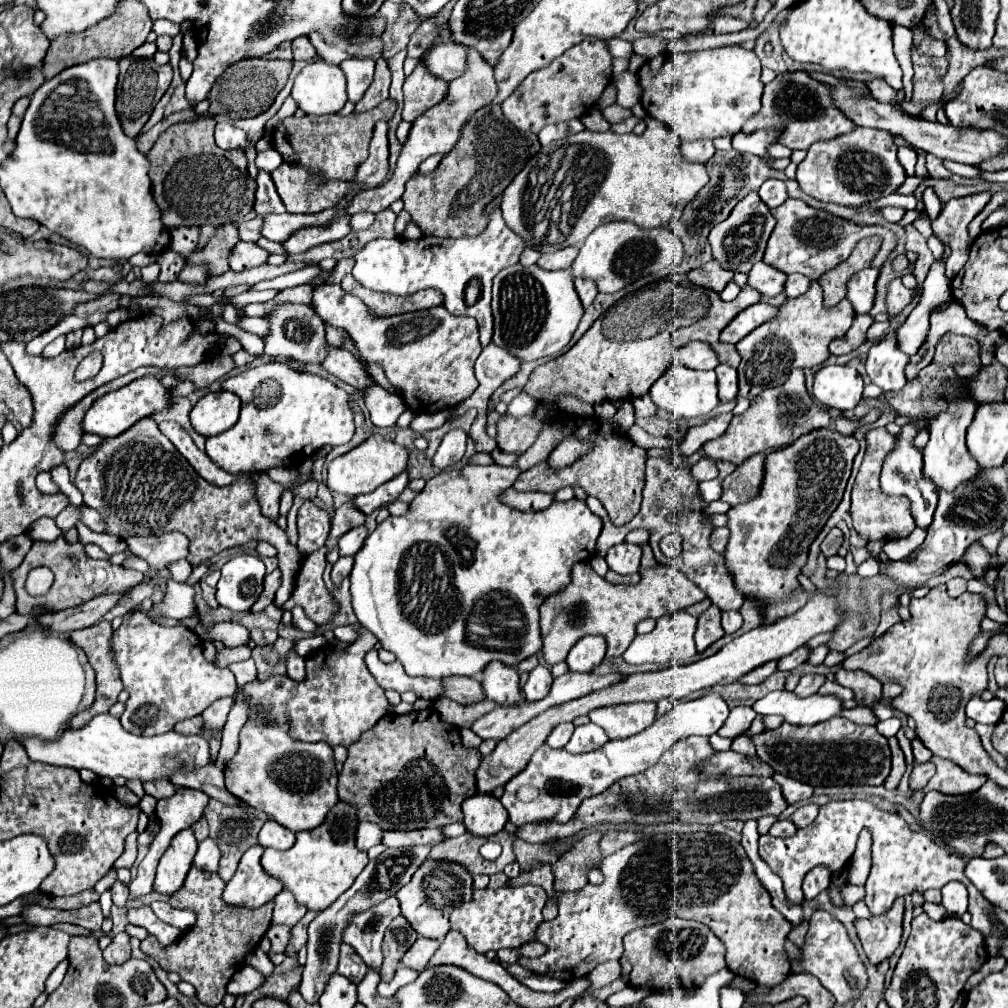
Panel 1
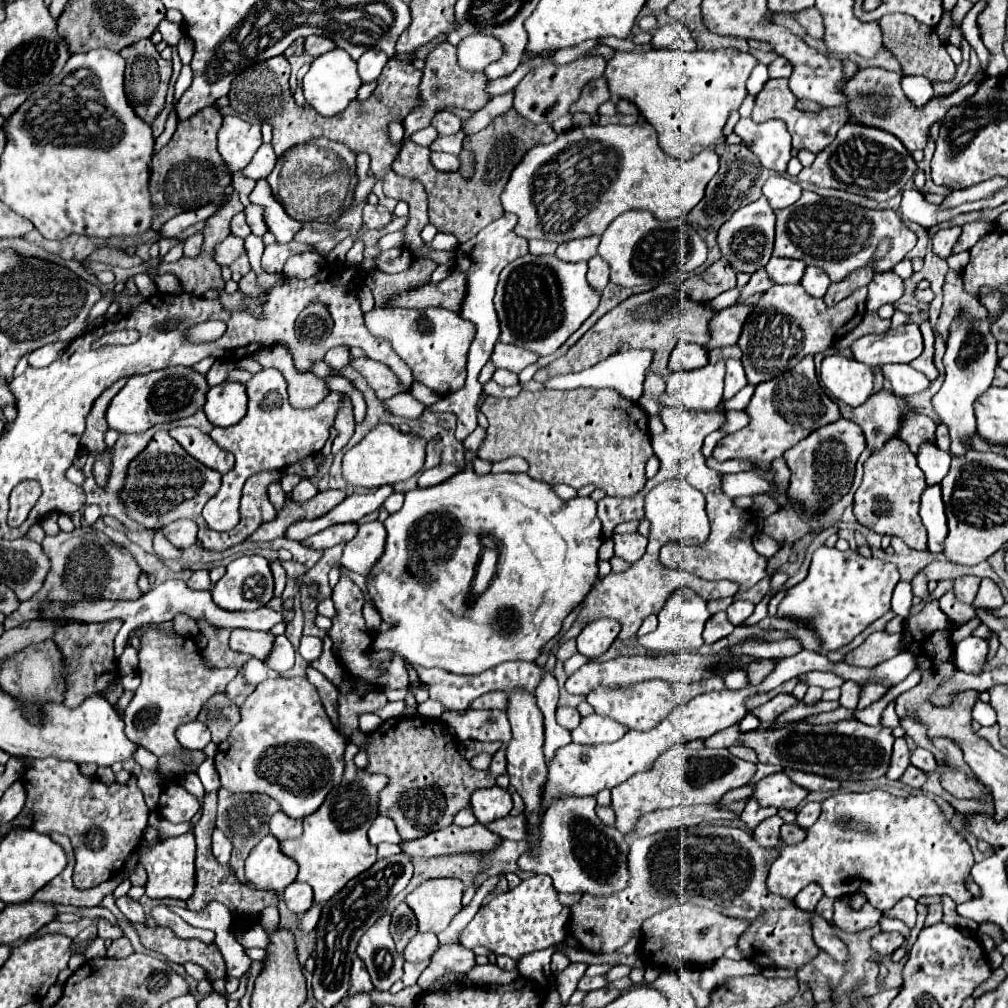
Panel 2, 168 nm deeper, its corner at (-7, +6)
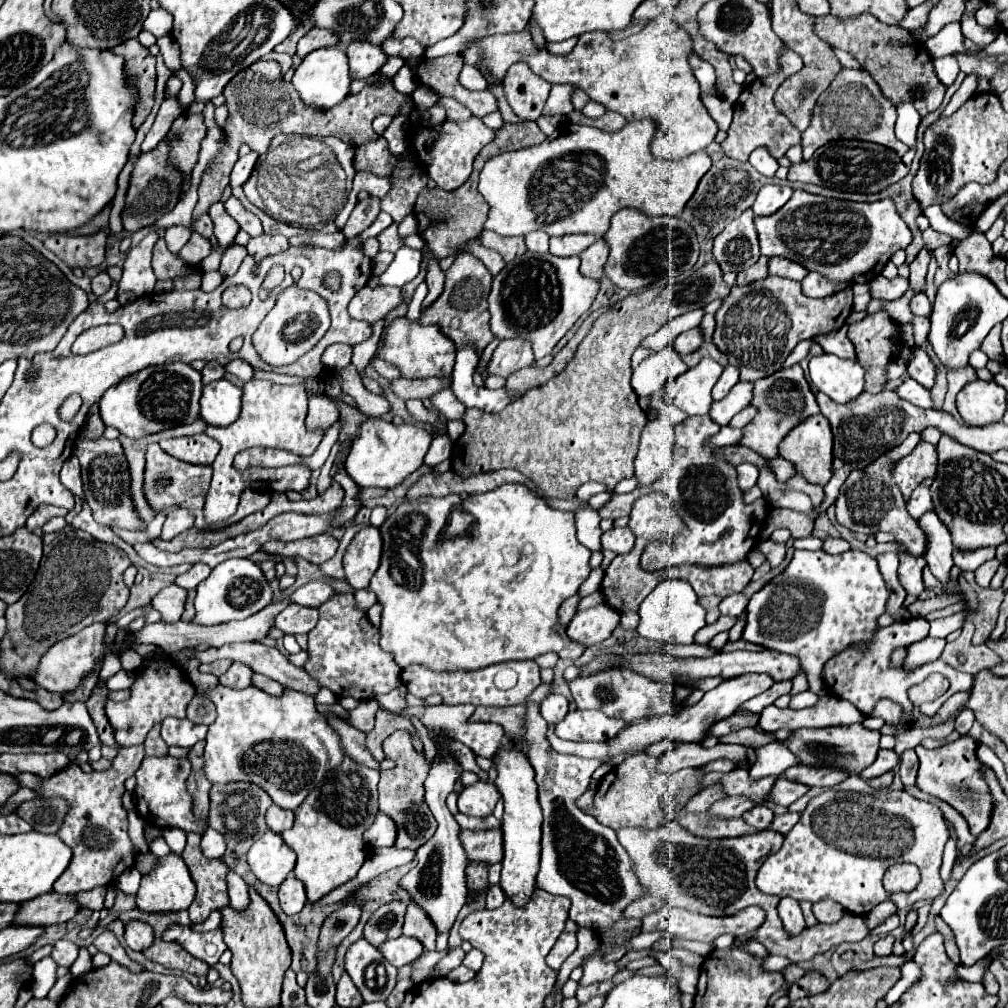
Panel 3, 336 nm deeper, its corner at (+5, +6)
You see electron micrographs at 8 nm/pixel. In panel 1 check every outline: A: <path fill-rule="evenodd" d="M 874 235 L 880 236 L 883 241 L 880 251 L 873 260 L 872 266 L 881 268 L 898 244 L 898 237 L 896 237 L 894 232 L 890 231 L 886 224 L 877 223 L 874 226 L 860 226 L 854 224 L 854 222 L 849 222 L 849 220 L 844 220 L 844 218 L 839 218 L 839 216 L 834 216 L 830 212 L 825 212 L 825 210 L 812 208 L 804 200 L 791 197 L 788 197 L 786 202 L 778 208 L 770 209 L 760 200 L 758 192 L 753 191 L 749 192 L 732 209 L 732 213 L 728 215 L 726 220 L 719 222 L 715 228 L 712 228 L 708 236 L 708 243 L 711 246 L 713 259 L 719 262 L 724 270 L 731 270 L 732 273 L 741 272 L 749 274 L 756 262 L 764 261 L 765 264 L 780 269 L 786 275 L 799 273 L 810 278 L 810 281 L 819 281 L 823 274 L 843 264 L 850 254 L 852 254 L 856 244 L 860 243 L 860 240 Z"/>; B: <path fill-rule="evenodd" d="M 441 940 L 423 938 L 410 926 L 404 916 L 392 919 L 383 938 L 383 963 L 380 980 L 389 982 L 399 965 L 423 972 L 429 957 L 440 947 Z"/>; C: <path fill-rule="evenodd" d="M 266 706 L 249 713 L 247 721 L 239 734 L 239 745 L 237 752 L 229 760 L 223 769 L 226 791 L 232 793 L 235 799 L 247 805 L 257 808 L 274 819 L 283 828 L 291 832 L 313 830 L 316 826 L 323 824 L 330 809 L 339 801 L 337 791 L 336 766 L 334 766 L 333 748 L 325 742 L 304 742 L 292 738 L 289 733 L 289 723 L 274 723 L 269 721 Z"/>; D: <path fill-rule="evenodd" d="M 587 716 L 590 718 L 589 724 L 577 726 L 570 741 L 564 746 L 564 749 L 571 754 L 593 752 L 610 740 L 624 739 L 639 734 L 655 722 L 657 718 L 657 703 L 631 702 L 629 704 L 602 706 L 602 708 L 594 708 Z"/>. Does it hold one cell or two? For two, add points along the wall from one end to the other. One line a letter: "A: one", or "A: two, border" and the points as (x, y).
A: two, border (771, 209), (770, 213), (774, 218), (774, 227), (767, 240), (762, 257), (763, 260)
B: two, border (419, 936), (400, 958), (401, 964)
C: one
D: two, border (590, 722), (597, 724), (610, 739)

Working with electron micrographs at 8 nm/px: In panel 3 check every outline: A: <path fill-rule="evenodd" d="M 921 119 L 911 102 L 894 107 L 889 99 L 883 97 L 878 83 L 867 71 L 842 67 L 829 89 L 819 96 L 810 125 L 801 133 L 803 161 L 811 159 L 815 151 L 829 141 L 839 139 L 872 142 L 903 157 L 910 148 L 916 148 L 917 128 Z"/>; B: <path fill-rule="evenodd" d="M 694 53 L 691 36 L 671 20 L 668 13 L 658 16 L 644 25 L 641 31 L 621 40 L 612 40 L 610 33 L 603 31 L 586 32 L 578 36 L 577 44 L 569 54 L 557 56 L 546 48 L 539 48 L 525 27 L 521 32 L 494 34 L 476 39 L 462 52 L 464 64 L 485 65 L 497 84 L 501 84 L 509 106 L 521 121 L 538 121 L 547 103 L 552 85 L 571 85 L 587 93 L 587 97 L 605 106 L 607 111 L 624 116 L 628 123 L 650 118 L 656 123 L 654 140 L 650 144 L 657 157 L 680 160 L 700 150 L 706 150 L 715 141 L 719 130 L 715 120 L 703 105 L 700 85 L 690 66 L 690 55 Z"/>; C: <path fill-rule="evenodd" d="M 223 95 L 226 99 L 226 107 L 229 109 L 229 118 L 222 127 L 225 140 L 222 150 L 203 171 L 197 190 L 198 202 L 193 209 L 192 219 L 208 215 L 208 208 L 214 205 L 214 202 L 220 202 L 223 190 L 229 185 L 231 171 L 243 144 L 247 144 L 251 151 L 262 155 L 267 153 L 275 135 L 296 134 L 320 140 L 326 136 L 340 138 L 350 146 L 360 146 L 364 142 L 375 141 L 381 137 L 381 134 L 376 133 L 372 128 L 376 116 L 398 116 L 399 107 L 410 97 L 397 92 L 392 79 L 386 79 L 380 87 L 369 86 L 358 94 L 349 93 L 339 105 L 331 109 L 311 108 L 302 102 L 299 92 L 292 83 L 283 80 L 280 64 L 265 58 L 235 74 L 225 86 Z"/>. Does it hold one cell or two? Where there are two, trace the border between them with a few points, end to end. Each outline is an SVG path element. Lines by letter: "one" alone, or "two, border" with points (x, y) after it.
A: two, border (896, 107), (893, 133), (909, 148)
B: two, border (501, 83), (506, 70), (514, 62), (523, 61), (540, 77), (543, 77), (552, 84)
C: one

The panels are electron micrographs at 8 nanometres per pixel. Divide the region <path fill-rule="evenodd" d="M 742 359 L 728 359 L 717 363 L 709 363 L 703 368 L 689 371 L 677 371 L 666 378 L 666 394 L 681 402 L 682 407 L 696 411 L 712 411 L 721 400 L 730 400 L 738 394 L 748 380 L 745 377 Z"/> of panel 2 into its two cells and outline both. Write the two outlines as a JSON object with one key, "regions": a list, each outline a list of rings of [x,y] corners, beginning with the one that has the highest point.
{"regions":[[[[742,359],[726,360],[724,400],[730,400],[735,394],[738,394],[744,386],[747,386],[748,380],[745,375]]],[[[726,361],[709,363],[696,370],[672,372],[666,378],[666,394],[677,398],[682,407],[689,410],[712,411],[724,400],[725,373]]]]}

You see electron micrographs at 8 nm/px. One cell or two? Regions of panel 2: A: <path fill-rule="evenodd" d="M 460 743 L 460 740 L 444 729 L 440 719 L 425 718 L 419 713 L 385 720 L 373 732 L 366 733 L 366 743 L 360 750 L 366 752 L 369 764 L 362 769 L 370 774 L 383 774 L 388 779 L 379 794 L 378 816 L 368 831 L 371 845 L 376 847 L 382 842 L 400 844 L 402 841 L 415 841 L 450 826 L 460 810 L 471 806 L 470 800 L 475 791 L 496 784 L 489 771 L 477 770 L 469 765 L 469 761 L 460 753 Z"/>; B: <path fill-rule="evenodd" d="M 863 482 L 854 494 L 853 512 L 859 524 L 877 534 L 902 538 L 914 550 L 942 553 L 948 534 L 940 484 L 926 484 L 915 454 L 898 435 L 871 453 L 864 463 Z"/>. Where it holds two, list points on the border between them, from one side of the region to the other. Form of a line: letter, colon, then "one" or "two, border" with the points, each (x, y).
A: two, border (378, 815), (386, 815), (390, 819), (402, 840)
B: two, border (926, 484), (920, 493), (917, 511), (927, 534), (928, 550)

